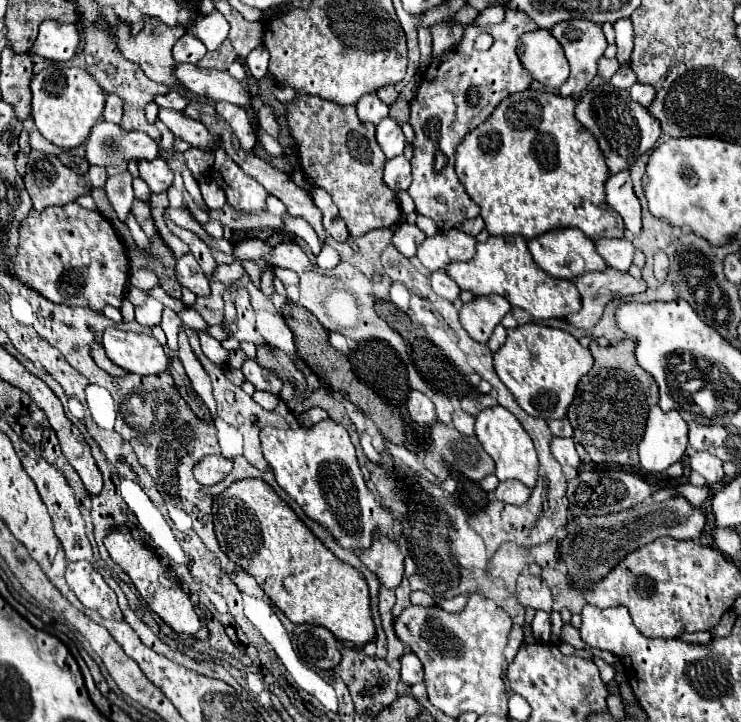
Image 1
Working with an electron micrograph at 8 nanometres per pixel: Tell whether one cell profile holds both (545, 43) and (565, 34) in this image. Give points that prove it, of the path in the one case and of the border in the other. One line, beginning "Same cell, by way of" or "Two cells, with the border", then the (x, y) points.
Two cells, with the border (549, 30), (550, 34), (562, 45), (570, 65), (568, 79), (556, 91)

